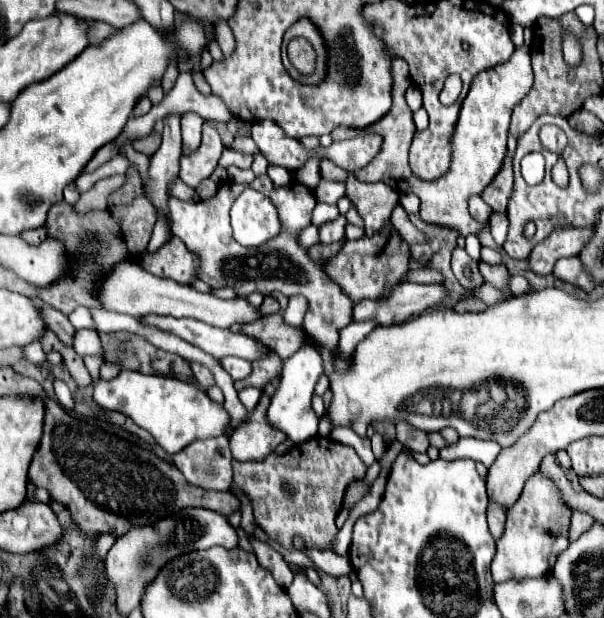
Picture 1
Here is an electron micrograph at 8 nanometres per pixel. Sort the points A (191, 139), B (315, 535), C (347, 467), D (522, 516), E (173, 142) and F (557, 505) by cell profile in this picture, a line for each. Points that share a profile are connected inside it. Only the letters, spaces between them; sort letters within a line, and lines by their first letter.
A
B C
D F
E

